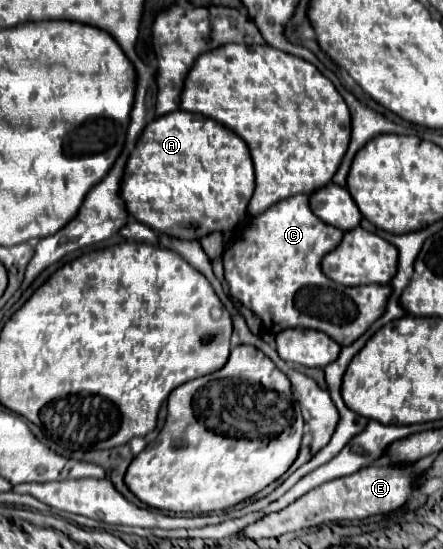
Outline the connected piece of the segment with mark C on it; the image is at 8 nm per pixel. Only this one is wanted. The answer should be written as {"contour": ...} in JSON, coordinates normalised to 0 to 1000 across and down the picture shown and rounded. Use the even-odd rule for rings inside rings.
{"contour":[[[670,353],[666,361],[643,361],[612,375],[612,383],[589,393],[567,397],[558,408],[540,412],[521,452],[503,463],[503,503],[512,514],[517,539],[544,557],[562,561],[594,587],[594,601],[607,608],[630,608],[648,597],[702,597],[743,608],[770,630],[792,630],[810,612],[819,612],[833,594],[865,576],[874,546],[883,539],[883,521],[765,521],[747,514],[725,492],[725,474],[743,455],[756,455],[774,437],[774,423],[720,401],[698,379],[698,357]]]}

